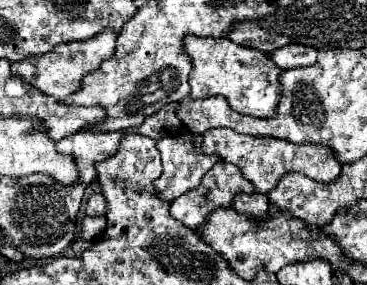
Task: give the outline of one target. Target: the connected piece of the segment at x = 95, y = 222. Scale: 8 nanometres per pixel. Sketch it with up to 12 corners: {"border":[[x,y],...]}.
{"border":[[86,216],[82,238],[96,240],[106,228],[106,216]]}

